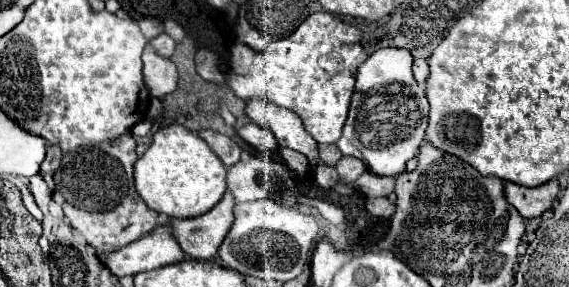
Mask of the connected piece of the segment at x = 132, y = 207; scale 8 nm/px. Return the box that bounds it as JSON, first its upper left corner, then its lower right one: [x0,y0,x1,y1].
[54,135,158,259]

